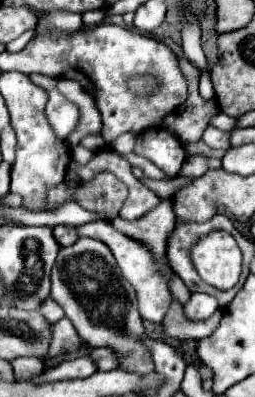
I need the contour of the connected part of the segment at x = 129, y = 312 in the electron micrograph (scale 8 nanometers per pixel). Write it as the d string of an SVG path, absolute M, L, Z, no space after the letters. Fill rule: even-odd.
M79 237L71 247L65 247L59 251L55 265L53 265L53 271L51 271L51 299L63 307L65 317L75 325L79 337L87 345L109 347L119 355L119 369L121 371L137 373L141 377L155 373L151 351L143 343L145 327L143 327L143 319L137 311L135 291L133 291L133 287L129 287L129 281L121 275L117 261L105 243L101 243L97 239L89 239L89 237Z

